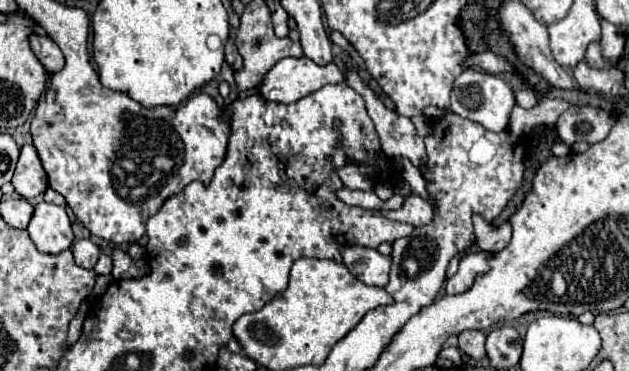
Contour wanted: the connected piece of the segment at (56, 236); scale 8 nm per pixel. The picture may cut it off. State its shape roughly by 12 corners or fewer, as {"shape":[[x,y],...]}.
{"shape":[[40,201],[28,233],[40,253],[62,253],[74,233],[64,207]]}

